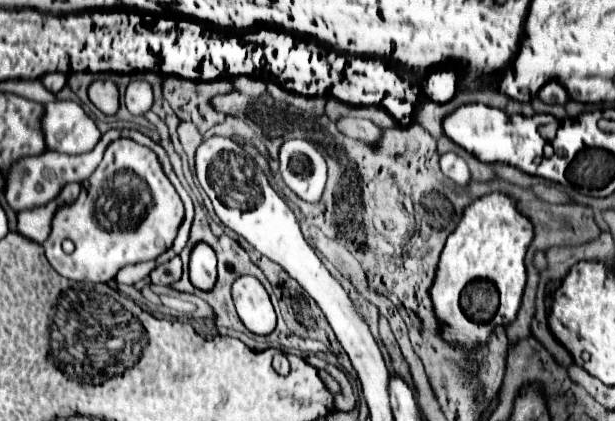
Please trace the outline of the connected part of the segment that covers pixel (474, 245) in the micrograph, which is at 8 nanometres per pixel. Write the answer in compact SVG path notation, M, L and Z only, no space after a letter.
M491 193L487 197L481 197L473 201L459 221L457 229L447 237L447 243L441 251L441 259L435 271L433 285L429 287L429 297L433 301L433 313L437 321L441 323L441 339L449 345L463 345L467 333L479 333L485 331L478 323L473 323L459 307L459 295L465 289L467 283L471 283L471 277L483 277L491 281L499 291L499 309L495 313L493 325L507 327L515 321L523 287L527 281L525 273L525 253L533 239L533 225L525 215L521 215L513 203L511 197L503 193Z

